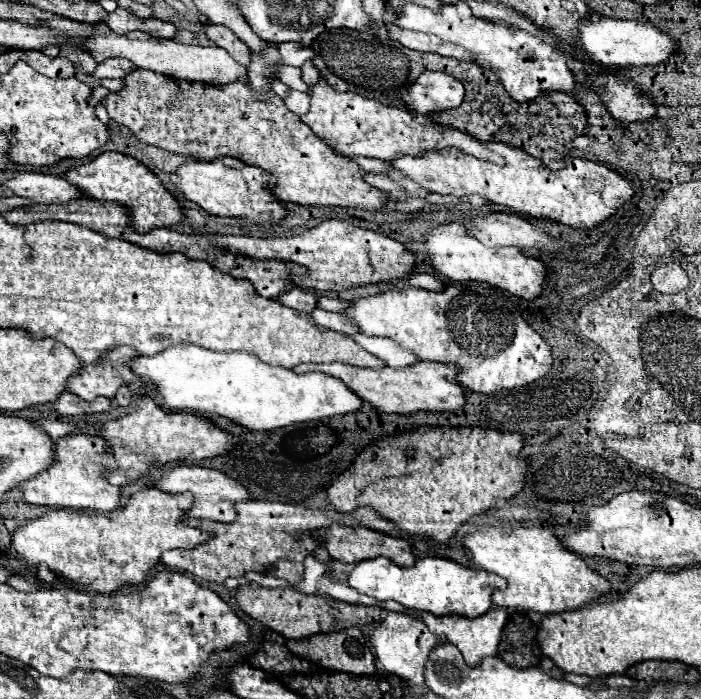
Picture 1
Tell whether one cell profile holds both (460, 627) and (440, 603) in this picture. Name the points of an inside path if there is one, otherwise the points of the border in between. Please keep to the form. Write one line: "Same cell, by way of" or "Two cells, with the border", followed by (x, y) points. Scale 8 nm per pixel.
Two cells, with the border (400, 604), (409, 609), (432, 613), (437, 617), (457, 614), (466, 618), (477, 618), (485, 614), (493, 603)

